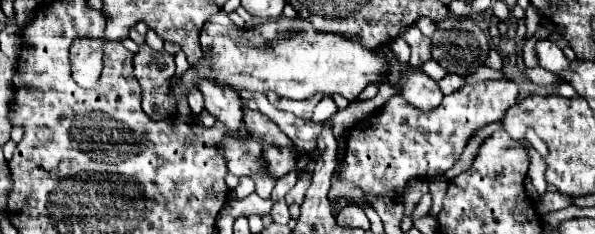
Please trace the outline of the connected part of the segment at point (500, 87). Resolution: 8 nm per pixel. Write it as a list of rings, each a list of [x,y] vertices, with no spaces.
[[[486,80],[478,84],[466,84],[464,88],[448,94],[442,98],[442,104],[434,110],[420,110],[408,104],[402,96],[392,96],[376,114],[360,122],[358,126],[348,132],[346,140],[346,154],[340,168],[340,178],[352,182],[354,186],[362,188],[366,194],[372,196],[386,196],[386,198],[400,198],[406,184],[412,178],[434,178],[446,174],[450,166],[454,166],[466,146],[466,142],[474,136],[476,130],[488,126],[490,122],[502,120],[506,110],[514,106],[518,100],[518,86],[512,80]]]

